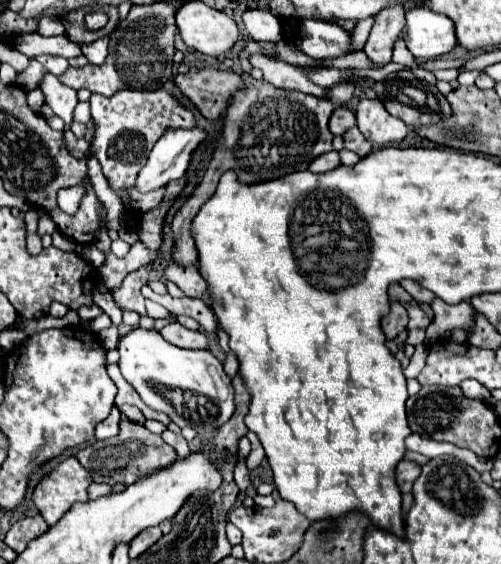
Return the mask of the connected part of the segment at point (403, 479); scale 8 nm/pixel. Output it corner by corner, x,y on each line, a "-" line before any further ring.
401,460
399,466
397,466
397,486
403,494
409,494
411,492
411,484
413,480
421,474
421,468
417,462
413,460

